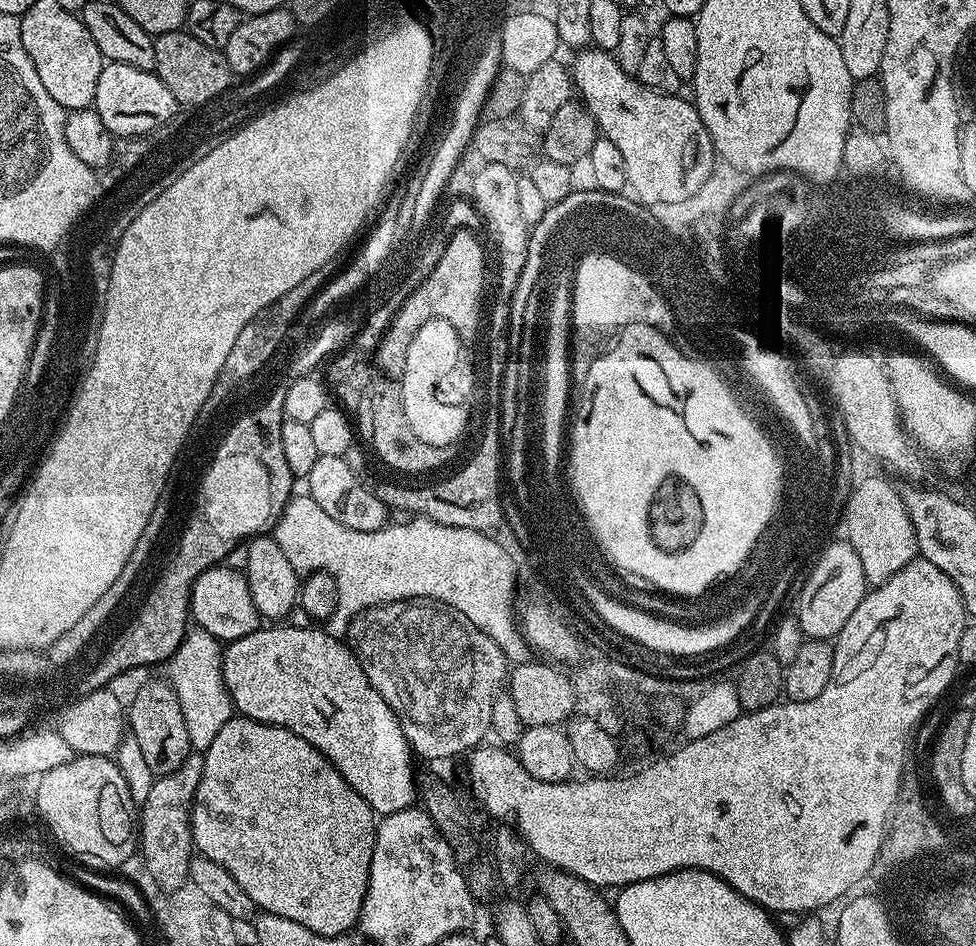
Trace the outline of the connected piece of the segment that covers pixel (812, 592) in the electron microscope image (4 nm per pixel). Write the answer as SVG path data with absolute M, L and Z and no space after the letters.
M846 542L831 544L829 543L820 555L815 557L811 565L812 573L800 592L800 625L805 637L810 640L831 641L836 637L842 626L846 626L850 614L858 610L858 602L862 602L862 598L870 590L858 554L854 554L854 550Z

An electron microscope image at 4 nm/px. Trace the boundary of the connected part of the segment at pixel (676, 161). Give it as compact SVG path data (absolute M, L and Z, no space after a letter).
M584 50L577 56L580 57L570 64L575 91L594 118L599 135L618 146L622 162L626 162L627 187L633 188L631 191L635 199L645 206L680 206L684 204L683 200L687 196L695 194L696 188L703 189L705 180L710 178L714 149L710 134L704 131L704 123L702 118L696 115L695 107L690 106L689 101L687 104L686 101L680 100L681 98L673 98L661 92L650 92L645 84L634 82L631 75L625 75L623 69L617 67L617 61L610 58L607 51Z

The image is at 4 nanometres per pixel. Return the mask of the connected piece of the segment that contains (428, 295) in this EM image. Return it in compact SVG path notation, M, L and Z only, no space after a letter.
M472 230L453 233L434 270L431 270L426 280L417 286L397 309L396 317L390 322L382 342L377 345L375 362L384 366L382 374L399 381L406 366L406 350L410 346L410 338L414 338L414 334L418 334L418 330L426 322L439 318L460 328L464 336L472 336L476 297L480 288L480 257L486 249L476 235Z

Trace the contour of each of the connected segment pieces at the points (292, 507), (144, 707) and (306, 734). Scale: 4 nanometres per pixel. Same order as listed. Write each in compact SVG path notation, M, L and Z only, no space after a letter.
M296 494L280 515L274 535L278 546L282 546L282 554L286 554L296 573L328 572L334 582L338 582L338 606L334 624L340 630L347 629L352 619L365 608L425 596L427 600L440 600L454 610L466 614L466 618L470 618L474 626L478 626L486 634L490 634L494 642L498 642L498 646L513 665L527 664L530 659L530 646L520 633L518 612L514 604L512 608L512 595L517 595L518 587L512 581L512 567L509 565L508 556L476 530L446 526L423 518L405 520L408 520L405 524L389 522L373 532L350 530L350 526L342 526L342 522L330 518L330 514L326 514L326 510L322 510L322 506L318 506L312 496Z
M167 679L148 680L133 694L132 705L129 703L126 708L126 728L138 740L143 757L155 777L178 770L178 766L186 762L188 753L193 751L178 694Z
M261 626L255 632L246 634L246 638L238 638L231 641L223 649L224 653L224 685L232 699L233 709L239 715L248 716L252 720L257 720L263 724L273 724L279 728L290 730L294 734L298 734L302 738L306 738L306 742L310 742L310 746L314 746L323 754L327 760L335 766L338 774L342 774L342 778L354 790L358 790L358 794L362 794L362 798L369 804L373 812L381 817L394 814L398 810L406 810L413 807L414 801L418 796L418 780L412 776L412 760L414 761L414 753L408 739L404 733L404 724L396 711L382 698L382 694L378 694L378 690L374 690L374 686L366 678L366 674L362 670L362 666L356 660L356 654L351 647L343 639L335 640L332 636L327 636L323 632L323 627L308 626L312 628L280 628L284 626Z

